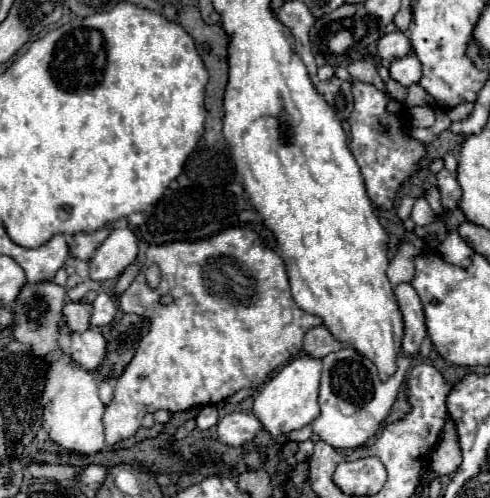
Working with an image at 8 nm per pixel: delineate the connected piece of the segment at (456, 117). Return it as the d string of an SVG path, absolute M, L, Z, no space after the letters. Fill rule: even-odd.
M465 102L465 104L459 104L459 106L451 108L447 114L449 114L451 122L459 122L459 120L465 120L471 112L473 112L473 102Z

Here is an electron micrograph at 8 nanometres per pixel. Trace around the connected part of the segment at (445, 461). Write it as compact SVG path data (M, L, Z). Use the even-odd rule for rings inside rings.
M447 422L443 426L439 444L433 450L433 472L439 476L447 476L455 472L461 464L461 448L459 448L459 438L453 422Z

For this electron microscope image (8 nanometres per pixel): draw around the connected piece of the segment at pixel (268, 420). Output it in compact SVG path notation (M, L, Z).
M311 356L293 358L277 374L273 374L271 380L267 380L263 384L263 388L257 392L257 396L253 396L251 414L261 422L263 430L271 438L277 438L281 434L287 436L287 434L311 424L319 416L319 412L321 412L319 404L317 404L319 364L321 364L321 360L315 360Z

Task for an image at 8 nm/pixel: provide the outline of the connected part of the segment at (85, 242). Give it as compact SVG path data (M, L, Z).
M101 228L91 234L75 234L75 236L67 238L69 254L79 260L89 260L95 254L95 248L99 248L99 244L107 238L107 232L109 232L109 228Z

